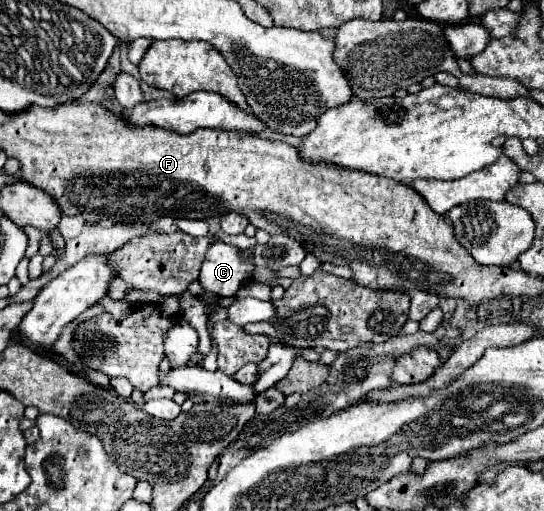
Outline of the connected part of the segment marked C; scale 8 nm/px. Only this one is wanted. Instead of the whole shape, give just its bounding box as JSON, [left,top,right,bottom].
[199,242,253,296]

